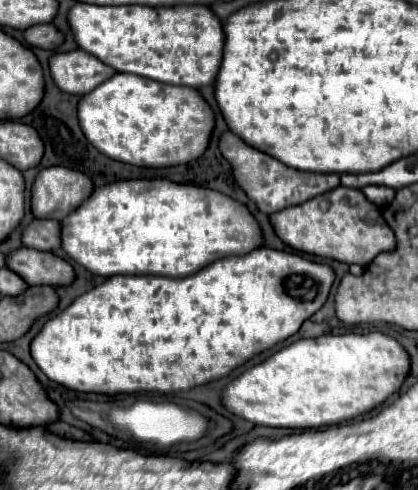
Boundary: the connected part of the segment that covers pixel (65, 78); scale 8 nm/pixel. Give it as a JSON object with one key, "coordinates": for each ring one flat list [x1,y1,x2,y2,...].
{"coordinates":[[85,50,55,54,49,58,49,66,55,84,69,94,89,94,95,86,117,74,99,58,85,54]]}

